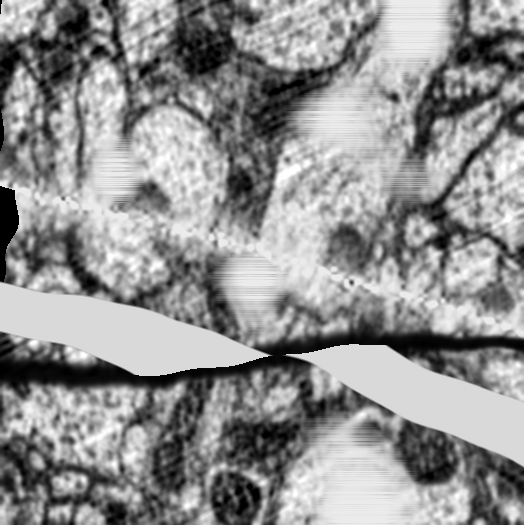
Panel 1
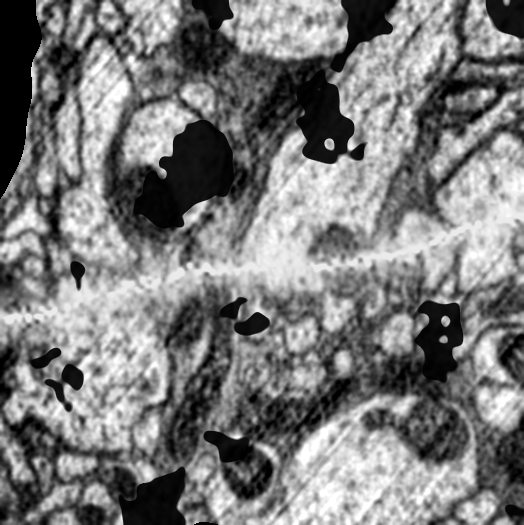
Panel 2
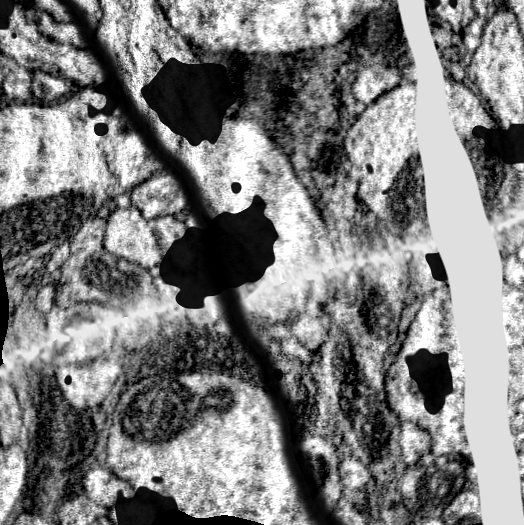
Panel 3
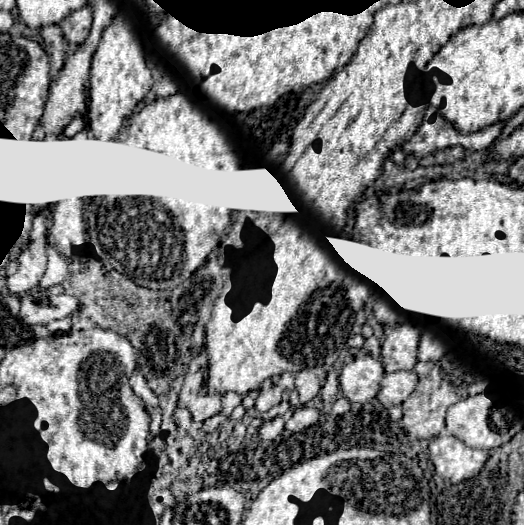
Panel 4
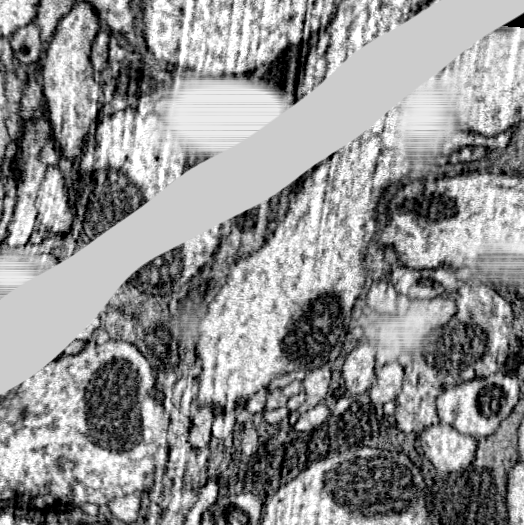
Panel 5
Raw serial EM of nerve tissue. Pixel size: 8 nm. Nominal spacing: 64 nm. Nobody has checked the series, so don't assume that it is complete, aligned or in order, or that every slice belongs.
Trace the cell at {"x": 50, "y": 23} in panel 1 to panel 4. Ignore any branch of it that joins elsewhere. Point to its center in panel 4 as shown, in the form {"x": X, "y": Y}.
{"x": 77, "y": 25}

